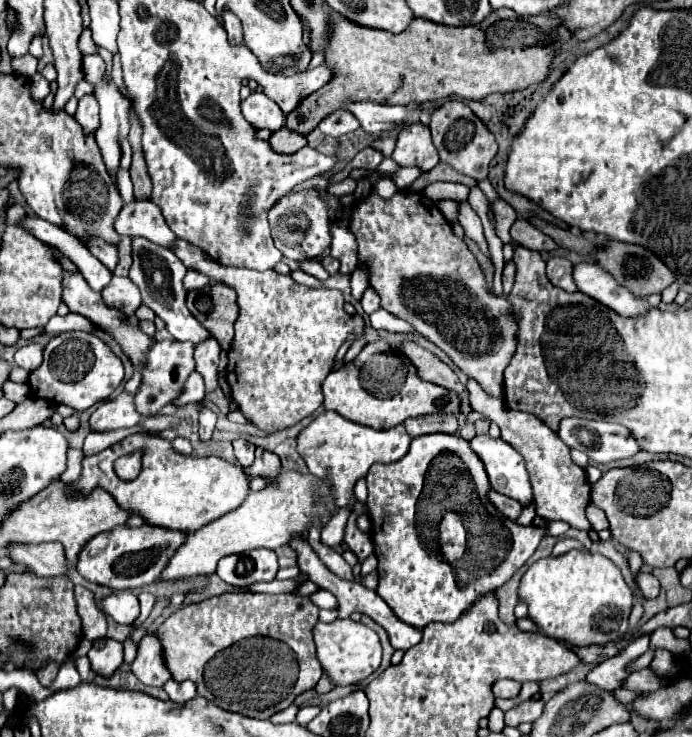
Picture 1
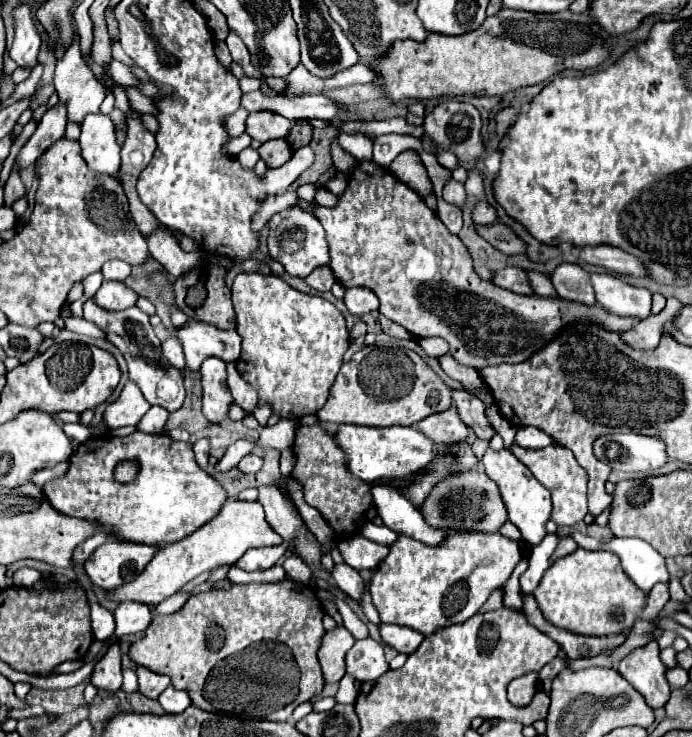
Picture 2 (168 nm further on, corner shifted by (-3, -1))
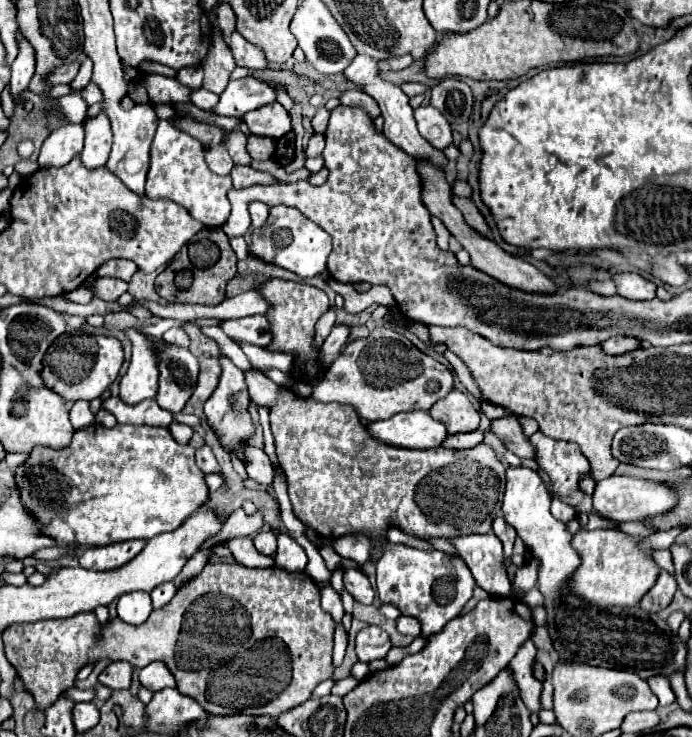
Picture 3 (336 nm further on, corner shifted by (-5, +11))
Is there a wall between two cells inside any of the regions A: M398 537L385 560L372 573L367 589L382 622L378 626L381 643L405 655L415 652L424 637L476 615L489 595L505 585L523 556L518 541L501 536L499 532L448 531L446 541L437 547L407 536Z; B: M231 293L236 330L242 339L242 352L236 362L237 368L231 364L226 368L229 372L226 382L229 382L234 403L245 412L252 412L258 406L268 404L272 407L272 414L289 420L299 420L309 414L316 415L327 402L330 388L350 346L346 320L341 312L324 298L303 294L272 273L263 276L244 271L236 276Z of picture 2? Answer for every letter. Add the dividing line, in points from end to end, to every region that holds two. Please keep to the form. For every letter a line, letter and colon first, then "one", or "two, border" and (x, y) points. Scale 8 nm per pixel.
A: two, border (382, 623), (411, 627), (423, 637)
B: two, border (237, 368), (240, 375), (257, 392), (258, 405)

